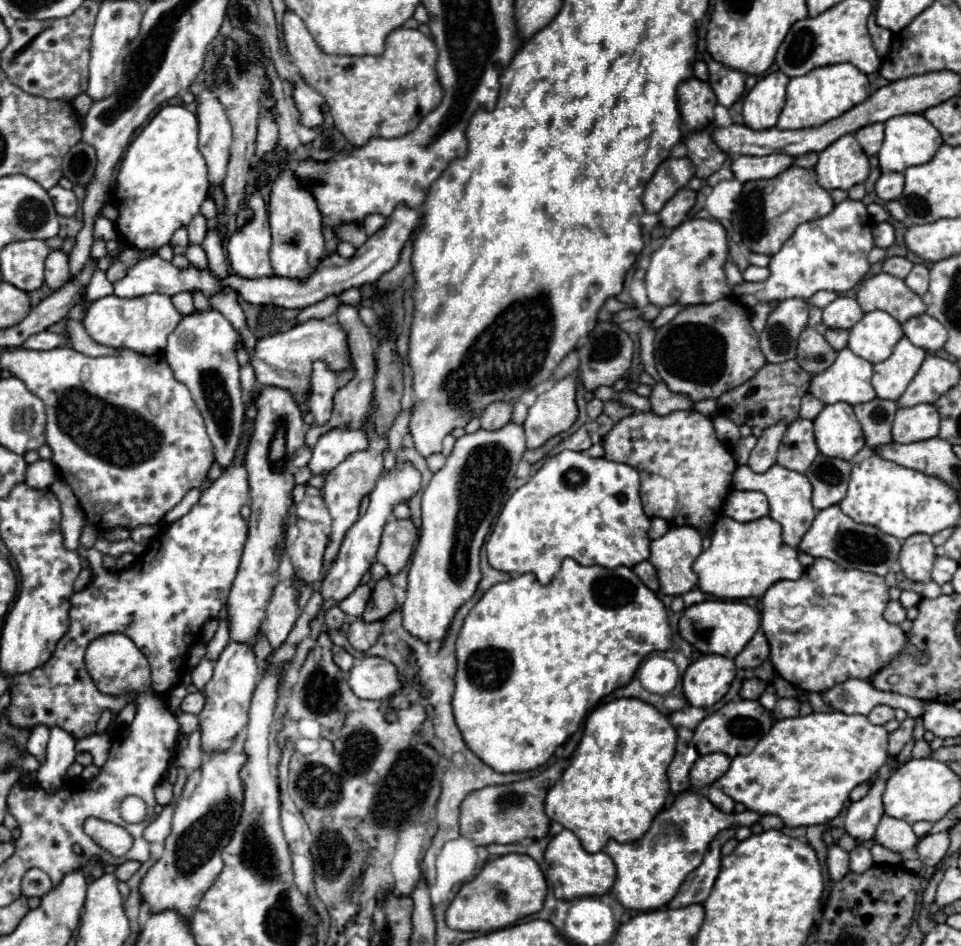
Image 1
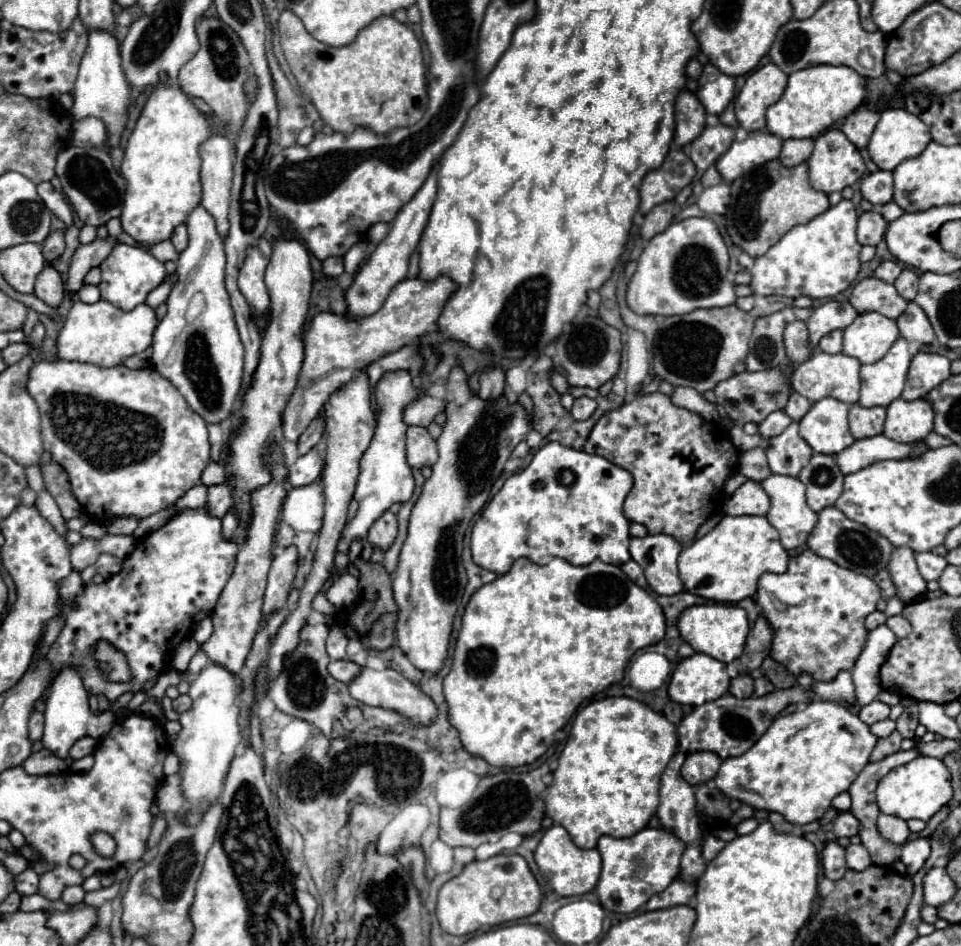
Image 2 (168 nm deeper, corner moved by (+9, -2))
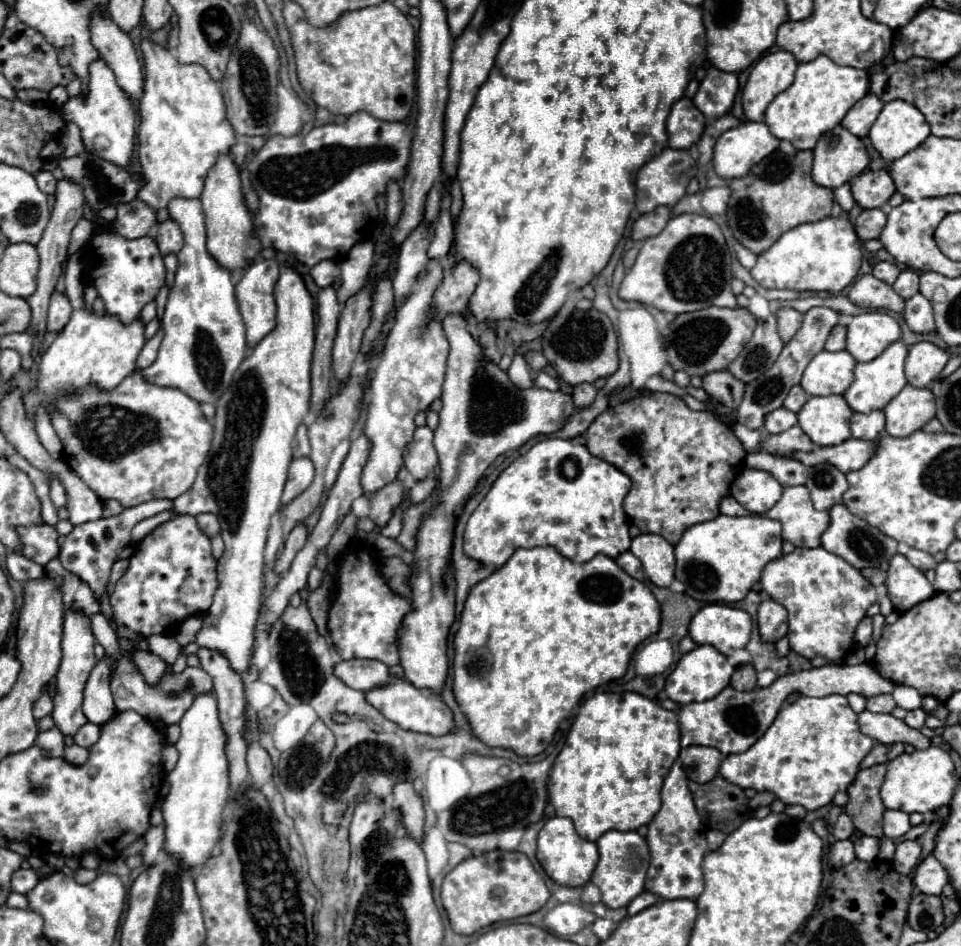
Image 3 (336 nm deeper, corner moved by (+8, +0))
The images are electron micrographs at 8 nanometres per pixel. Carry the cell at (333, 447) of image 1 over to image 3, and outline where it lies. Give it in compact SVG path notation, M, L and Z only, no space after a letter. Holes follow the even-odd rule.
M302 457L302 459L294 459L290 463L290 471L288 471L288 479L284 485L284 493L282 493L282 505L288 505L294 497L298 497L300 493L304 493L314 477L314 465L310 459Z

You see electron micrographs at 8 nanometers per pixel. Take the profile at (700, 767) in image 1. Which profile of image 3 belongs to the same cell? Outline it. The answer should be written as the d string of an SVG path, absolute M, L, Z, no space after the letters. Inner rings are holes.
M692 745L680 751L680 763L686 771L686 777L696 783L708 783L716 777L724 755L718 749Z

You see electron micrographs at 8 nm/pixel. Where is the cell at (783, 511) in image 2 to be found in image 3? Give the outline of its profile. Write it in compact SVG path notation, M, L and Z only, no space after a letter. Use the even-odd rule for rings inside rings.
M804 485L786 487L780 501L768 511L770 519L782 523L782 537L796 547L820 547L820 537L830 525L828 511L818 511Z

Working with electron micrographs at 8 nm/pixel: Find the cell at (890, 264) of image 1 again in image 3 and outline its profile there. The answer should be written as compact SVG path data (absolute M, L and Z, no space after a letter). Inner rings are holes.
M884 261L884 263L876 263L876 265L874 265L872 275L874 275L876 279L880 279L880 281L884 281L884 283L890 283L890 285L892 285L892 283L896 281L896 277L900 275L900 269L898 269L894 263Z

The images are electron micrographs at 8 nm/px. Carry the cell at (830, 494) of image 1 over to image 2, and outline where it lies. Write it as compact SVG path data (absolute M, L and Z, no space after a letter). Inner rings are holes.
M813 455L799 473L799 481L807 487L807 505L815 513L835 505L843 491L843 473L831 455Z

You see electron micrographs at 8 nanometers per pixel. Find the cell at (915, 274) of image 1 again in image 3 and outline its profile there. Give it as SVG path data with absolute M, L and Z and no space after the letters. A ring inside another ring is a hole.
M904 269L904 271L898 275L896 283L894 283L894 291L896 291L902 299L908 299L908 297L912 297L912 295L918 293L918 281L920 281L920 275L918 275L916 271Z

